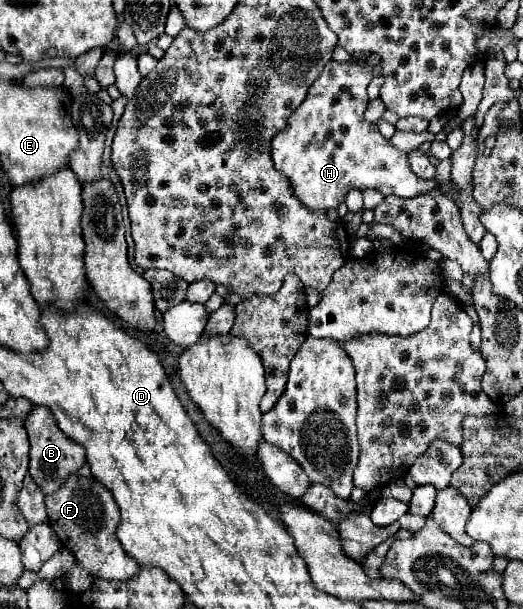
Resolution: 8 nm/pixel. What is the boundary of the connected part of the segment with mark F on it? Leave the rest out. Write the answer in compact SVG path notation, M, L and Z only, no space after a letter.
M69 476L57 492L45 498L45 504L49 522L57 532L57 538L75 554L87 574L107 580L129 580L139 572L139 564L123 550L117 538L117 526L121 522L119 508L111 492L101 486L101 482L97 482L95 478Z

